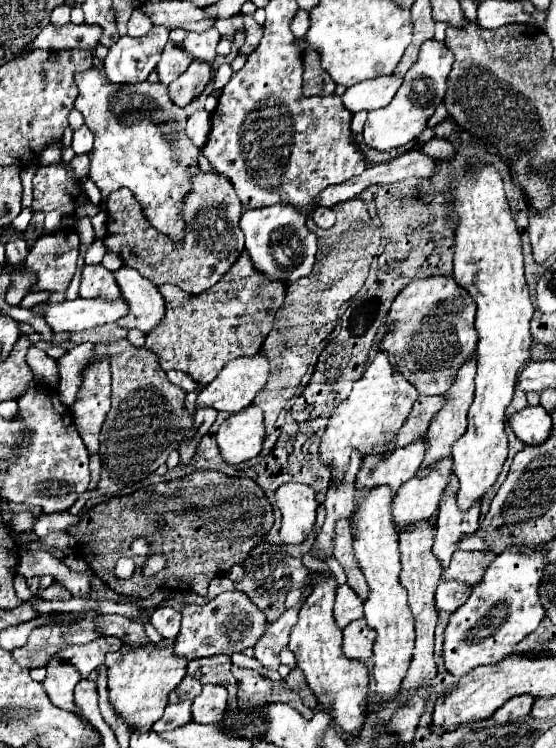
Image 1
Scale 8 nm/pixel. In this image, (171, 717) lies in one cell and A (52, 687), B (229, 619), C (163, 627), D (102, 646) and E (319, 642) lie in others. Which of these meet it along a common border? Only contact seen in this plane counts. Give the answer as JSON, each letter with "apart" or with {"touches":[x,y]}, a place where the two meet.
{"A":"apart","B":"apart","C":"apart","D":"apart","E":"apart"}

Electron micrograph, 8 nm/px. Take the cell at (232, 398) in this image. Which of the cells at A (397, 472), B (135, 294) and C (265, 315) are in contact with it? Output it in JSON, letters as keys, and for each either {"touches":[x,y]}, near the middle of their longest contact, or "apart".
{"A":"apart","B":"apart","C":{"touches":[228,363]}}

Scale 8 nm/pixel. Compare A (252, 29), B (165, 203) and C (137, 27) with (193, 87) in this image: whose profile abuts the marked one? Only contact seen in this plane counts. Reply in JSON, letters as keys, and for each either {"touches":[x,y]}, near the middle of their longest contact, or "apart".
{"A":"apart","B":{"touches":[172,99]},"C":"apart"}

